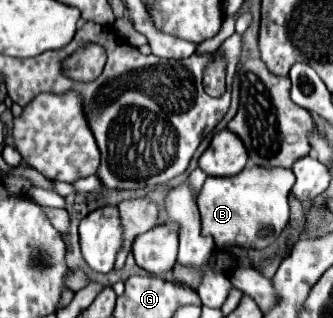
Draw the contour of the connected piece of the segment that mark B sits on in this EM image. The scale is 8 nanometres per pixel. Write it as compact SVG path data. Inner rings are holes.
M248 164L240 174L218 178L208 176L200 194L198 210L202 218L202 234L212 236L216 248L242 246L266 248L278 240L288 224L288 194L294 186L294 172L288 168L264 168Z

